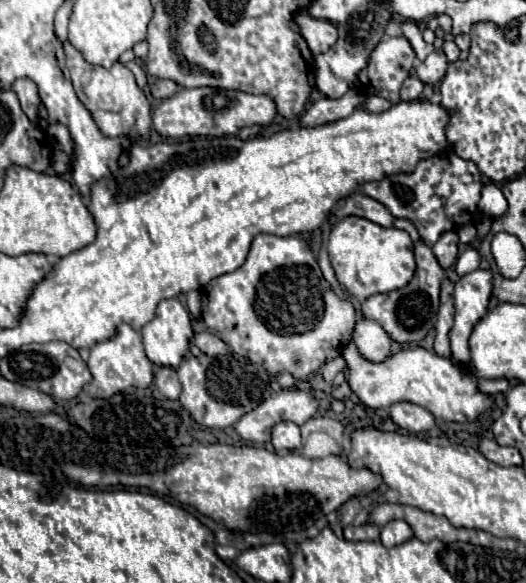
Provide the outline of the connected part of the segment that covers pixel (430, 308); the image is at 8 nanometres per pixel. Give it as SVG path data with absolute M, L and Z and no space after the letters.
M418 239L418 243L414 245L414 253L416 253L416 265L418 265L414 279L400 291L368 297L360 309L364 319L380 323L384 331L400 345L422 341L432 331L438 317L438 307L440 307L440 285L444 279L444 269L438 265L432 249L422 239Z

